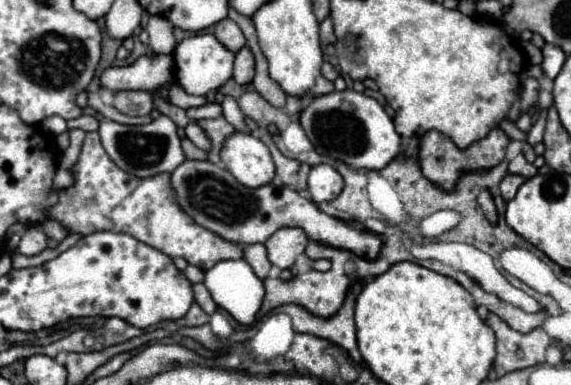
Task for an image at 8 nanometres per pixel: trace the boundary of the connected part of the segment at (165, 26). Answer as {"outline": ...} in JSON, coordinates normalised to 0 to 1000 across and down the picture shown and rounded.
{"outline":[[[264,42],[257,62],[261,114],[271,140],[299,140],[310,119],[303,94],[303,62],[285,42]]]}

